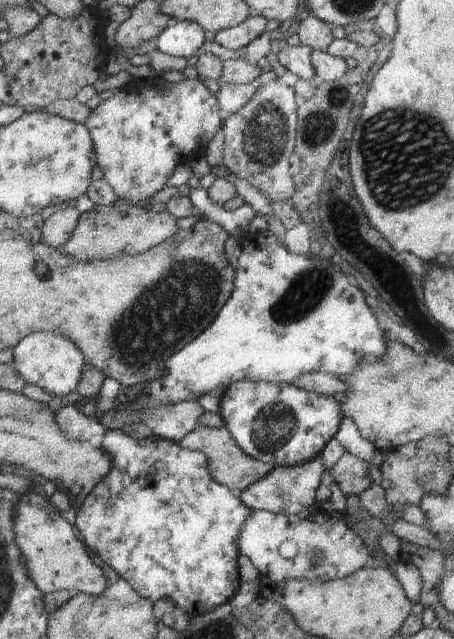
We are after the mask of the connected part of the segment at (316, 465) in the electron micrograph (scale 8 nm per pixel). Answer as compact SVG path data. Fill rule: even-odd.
M323 456L316 457L313 461L298 466L277 466L267 476L257 480L247 489L238 493L241 501L254 512L267 510L273 513L303 514L309 505L315 505L315 493L320 488L324 473L327 471Z

